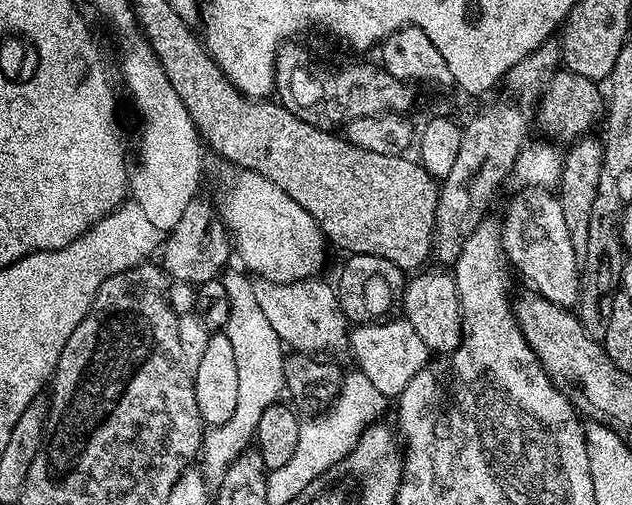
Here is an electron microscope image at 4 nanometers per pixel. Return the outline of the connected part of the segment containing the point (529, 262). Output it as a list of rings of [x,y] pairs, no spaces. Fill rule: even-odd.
[[[525,188],[514,200],[501,222],[501,243],[505,245],[505,257],[512,267],[530,282],[536,293],[551,304],[573,308],[581,296],[582,267],[579,256],[571,244],[571,232],[567,232],[567,219],[563,216],[561,199],[545,188]]]

